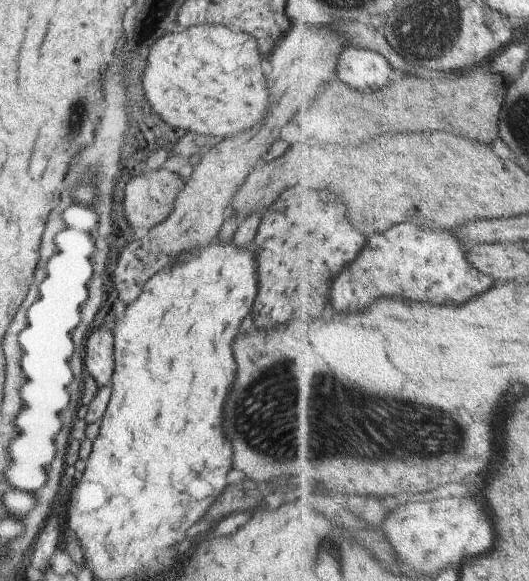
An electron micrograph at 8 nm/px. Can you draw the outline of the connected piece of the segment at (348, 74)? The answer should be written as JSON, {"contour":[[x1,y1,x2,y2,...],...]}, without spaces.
{"contour":[[351,46,345,47,339,54,338,63,339,79,359,91,387,85,391,73,395,71,383,55]]}

